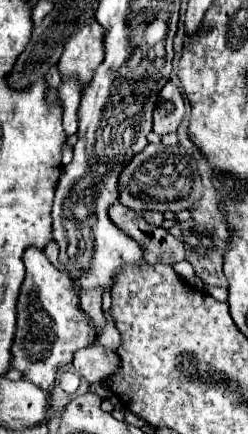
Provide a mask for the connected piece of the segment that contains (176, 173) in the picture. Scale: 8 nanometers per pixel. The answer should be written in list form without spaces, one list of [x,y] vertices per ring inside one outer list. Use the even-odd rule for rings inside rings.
[[[148,144],[144,152],[136,154],[132,162],[120,176],[118,182],[120,190],[120,204],[140,212],[140,210],[182,210],[190,208],[202,196],[202,180],[196,168],[196,160],[180,146],[162,146],[162,144]],[[150,202],[150,204],[148,204]]]

